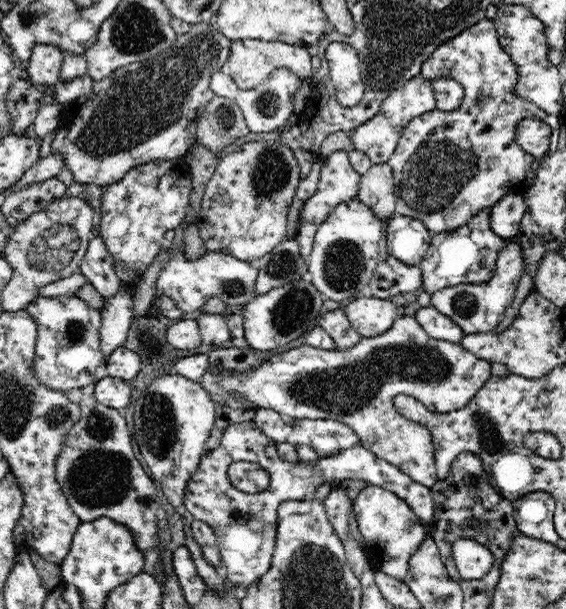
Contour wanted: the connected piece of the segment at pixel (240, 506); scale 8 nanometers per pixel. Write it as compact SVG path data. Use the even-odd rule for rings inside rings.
M253 420L230 424L224 430L218 448L207 451L202 456L184 492L186 516L212 527L220 547L222 571L228 582L237 586L240 592L270 571L277 537L275 516L278 506L288 500L312 499L319 484L339 486L343 480L364 480L370 485L380 486L397 494L410 505L423 523L429 524L434 518L436 505L430 488L414 482L414 479L392 463L386 462L360 444L334 456L293 463L280 459L276 453L276 445ZM236 461L258 463L269 474L268 488L259 493L246 493L234 488L230 484L227 470L231 463Z

